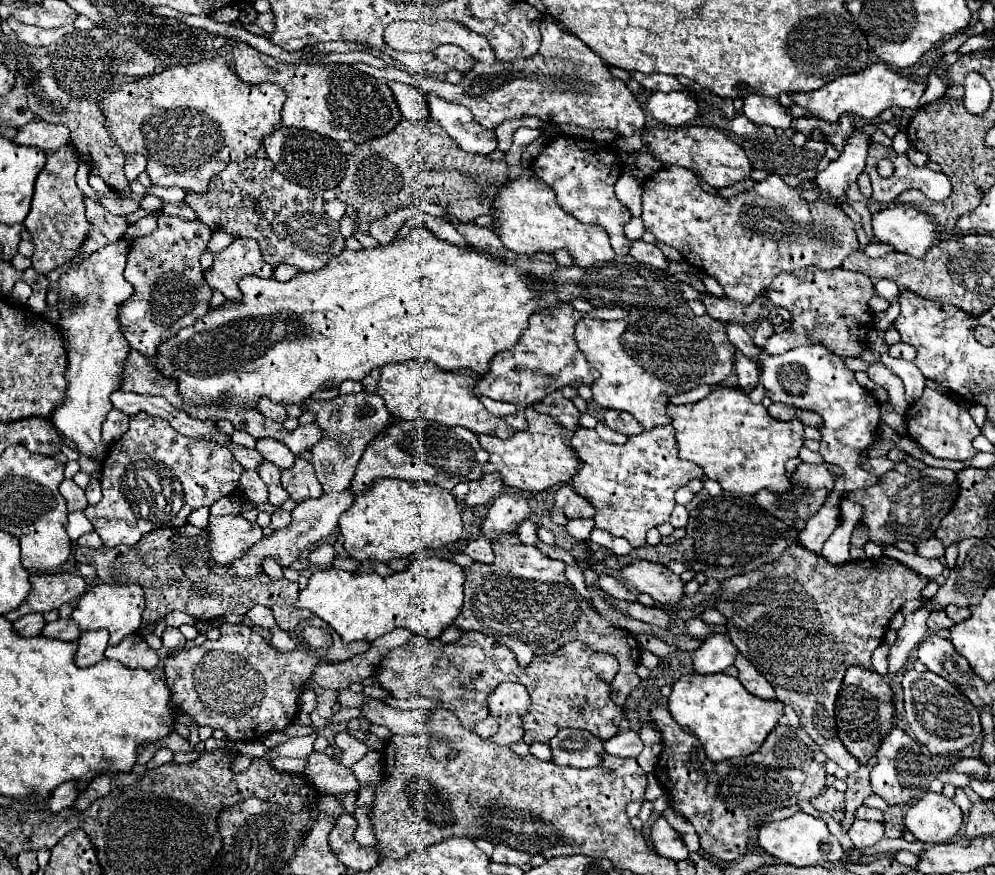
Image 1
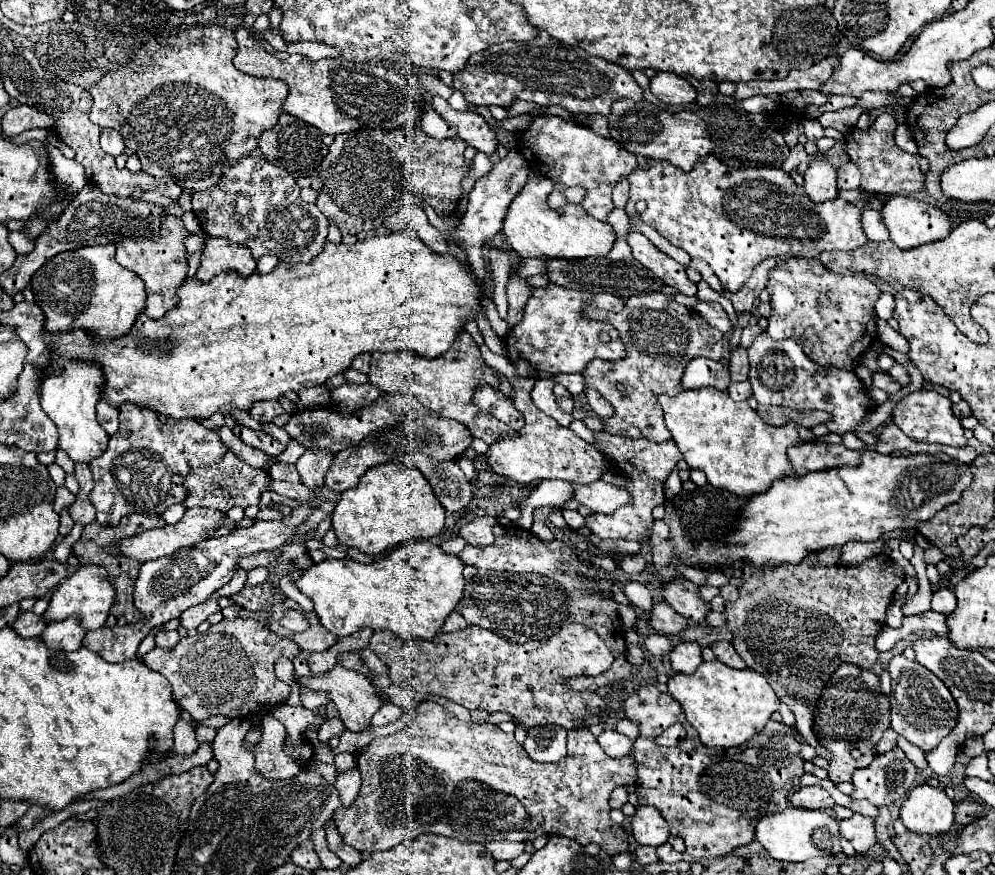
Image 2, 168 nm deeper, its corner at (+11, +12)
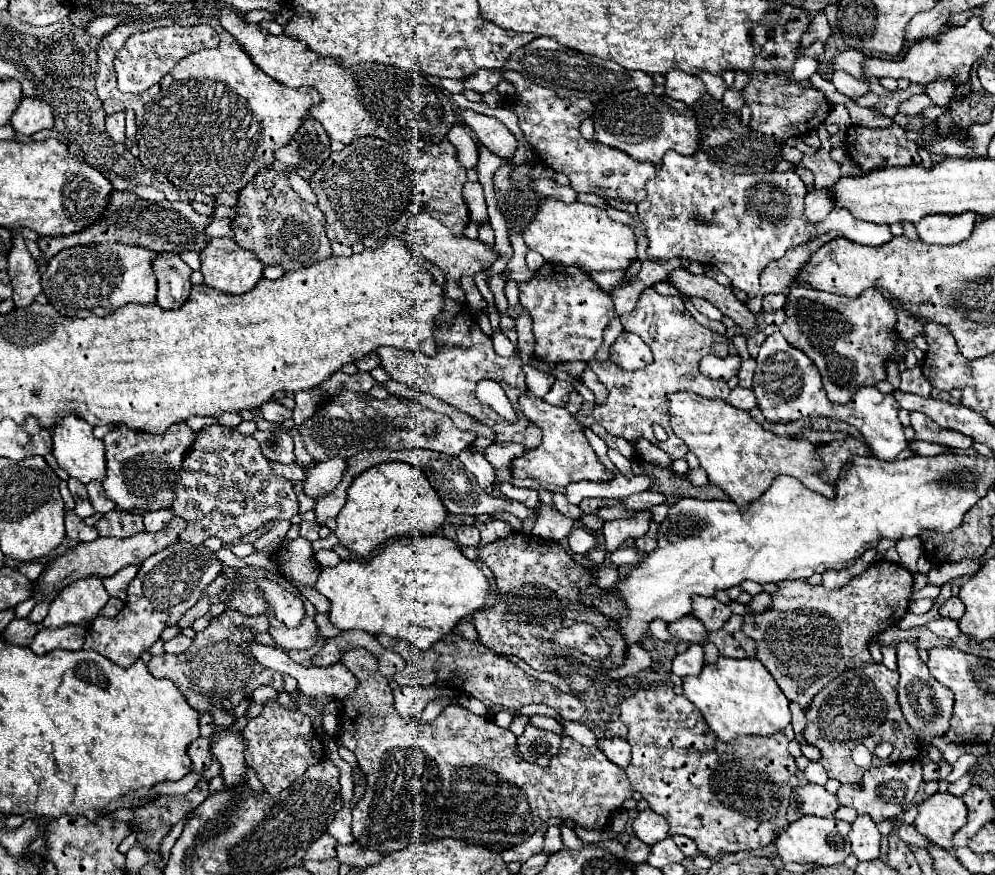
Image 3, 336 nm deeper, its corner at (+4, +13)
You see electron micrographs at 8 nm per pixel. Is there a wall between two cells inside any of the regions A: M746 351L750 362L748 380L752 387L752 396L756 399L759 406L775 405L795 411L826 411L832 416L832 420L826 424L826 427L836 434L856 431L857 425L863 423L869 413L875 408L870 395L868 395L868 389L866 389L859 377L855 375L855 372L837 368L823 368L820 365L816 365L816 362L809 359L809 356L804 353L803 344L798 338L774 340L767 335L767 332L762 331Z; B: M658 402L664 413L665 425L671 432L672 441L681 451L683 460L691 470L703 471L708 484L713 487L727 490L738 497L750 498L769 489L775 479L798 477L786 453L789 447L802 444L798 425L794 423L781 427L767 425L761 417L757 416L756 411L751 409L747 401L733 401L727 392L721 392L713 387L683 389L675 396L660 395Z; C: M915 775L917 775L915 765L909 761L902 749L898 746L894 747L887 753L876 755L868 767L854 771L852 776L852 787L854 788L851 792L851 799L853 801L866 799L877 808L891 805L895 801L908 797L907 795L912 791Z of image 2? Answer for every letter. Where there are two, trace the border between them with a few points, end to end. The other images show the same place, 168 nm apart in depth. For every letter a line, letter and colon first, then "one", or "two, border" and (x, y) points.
A: one
B: one
C: one

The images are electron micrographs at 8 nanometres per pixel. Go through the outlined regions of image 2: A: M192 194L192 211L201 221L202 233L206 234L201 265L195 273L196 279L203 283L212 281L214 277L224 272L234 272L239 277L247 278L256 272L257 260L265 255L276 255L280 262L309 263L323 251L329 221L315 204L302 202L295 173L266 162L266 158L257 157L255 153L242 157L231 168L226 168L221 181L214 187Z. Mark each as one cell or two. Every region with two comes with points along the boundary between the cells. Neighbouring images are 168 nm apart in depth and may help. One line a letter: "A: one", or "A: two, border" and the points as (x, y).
A: two, border (206, 236), (225, 236), (234, 242), (244, 244), (256, 260)

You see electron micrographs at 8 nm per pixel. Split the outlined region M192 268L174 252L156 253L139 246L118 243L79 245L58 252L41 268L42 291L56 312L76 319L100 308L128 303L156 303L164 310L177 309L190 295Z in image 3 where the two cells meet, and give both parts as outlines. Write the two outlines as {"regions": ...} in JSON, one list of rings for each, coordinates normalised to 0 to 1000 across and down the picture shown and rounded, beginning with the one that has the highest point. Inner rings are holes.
{"regions":[[[[103,278],[79,280],[58,288],[41,306],[42,333],[48,341],[48,346],[54,350],[56,357],[66,363],[76,365],[80,359],[94,359],[101,352],[118,352],[129,346],[156,346],[158,323],[152,305],[153,296],[158,291],[154,286],[140,281],[130,281],[119,278]]],[[[175,288],[158,289],[152,305],[158,323],[157,349],[165,354],[178,353],[191,337],[193,306]]]]}

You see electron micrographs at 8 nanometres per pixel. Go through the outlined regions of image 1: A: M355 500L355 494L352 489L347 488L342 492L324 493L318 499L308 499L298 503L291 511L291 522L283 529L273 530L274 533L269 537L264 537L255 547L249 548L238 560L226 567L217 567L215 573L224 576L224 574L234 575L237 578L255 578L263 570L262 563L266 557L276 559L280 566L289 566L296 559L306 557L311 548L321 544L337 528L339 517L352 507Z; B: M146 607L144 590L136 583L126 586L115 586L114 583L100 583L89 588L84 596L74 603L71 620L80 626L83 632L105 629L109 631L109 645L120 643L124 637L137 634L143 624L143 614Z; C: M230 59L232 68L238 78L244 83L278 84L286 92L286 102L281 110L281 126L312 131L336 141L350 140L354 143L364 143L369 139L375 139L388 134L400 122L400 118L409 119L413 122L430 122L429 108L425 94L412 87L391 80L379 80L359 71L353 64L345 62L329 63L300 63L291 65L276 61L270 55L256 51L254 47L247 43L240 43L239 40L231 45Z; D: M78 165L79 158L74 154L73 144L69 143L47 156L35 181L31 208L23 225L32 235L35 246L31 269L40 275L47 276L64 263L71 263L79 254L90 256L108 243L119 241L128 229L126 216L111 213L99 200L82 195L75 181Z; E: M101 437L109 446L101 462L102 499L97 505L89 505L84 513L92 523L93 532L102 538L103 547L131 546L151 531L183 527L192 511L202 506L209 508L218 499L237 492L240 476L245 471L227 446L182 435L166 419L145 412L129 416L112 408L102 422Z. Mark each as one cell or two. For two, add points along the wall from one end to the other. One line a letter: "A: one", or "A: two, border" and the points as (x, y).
A: one
B: one
C: two, border (385, 80), (385, 84), (392, 91), (393, 99), (402, 117)
D: two, border (82, 195), (84, 214), (92, 225), (78, 251), (79, 253)
E: two, border (129, 416), (127, 428), (116, 441), (108, 445)

